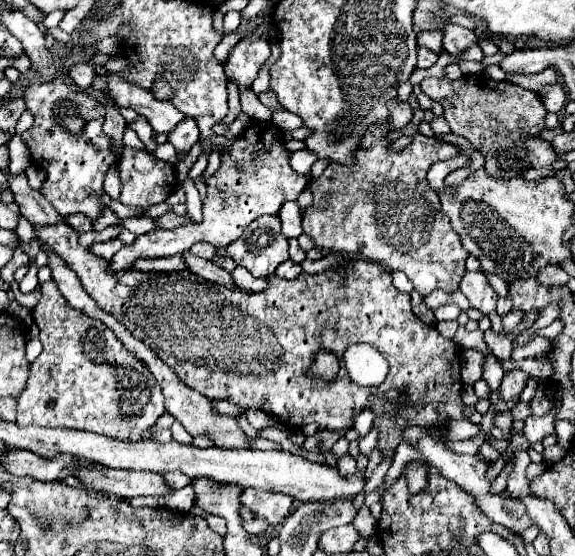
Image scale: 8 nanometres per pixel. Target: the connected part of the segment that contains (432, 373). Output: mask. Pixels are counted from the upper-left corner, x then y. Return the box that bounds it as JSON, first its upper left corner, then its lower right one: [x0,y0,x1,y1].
[34,219,468,459]

